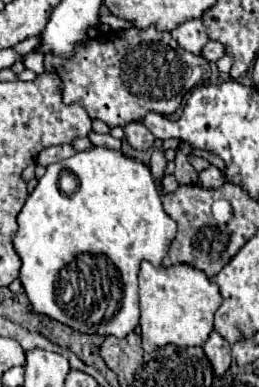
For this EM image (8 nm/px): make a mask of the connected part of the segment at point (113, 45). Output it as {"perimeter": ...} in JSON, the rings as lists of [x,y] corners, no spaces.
{"perimeter":[[[156,27],[100,33],[84,47],[78,47],[76,53],[82,55],[74,55],[72,59],[46,55],[44,67],[48,73],[56,71],[60,75],[62,101],[66,105],[82,105],[90,119],[100,119],[108,127],[142,121],[150,111],[170,115],[190,89],[210,79],[210,65],[202,55],[184,51],[170,33],[162,33]]]}

